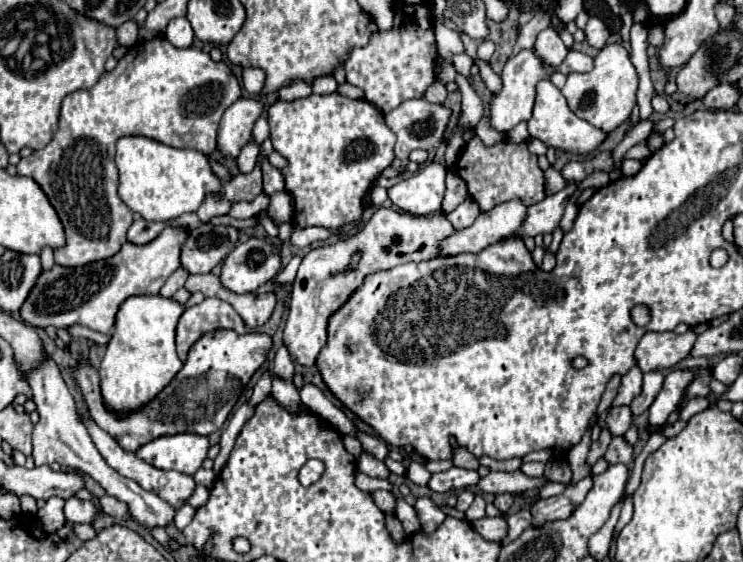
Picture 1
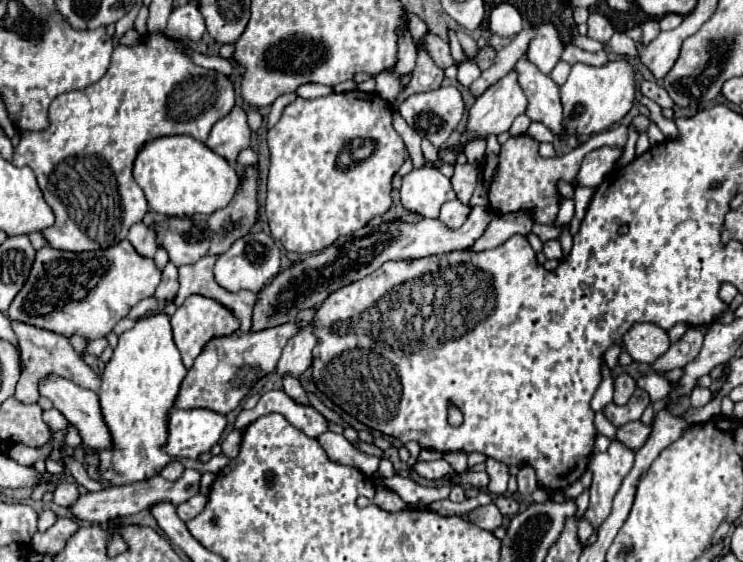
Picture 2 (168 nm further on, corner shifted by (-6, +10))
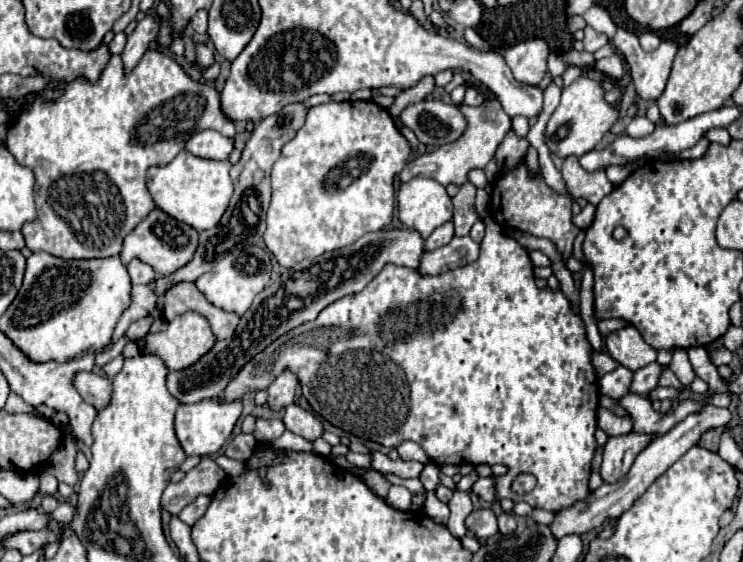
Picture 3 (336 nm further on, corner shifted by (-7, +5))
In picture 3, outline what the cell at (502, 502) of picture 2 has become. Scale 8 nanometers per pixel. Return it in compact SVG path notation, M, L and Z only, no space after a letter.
M501 513L499 515L499 533L503 533L503 535L511 535L513 531L515 531L515 515L513 513Z

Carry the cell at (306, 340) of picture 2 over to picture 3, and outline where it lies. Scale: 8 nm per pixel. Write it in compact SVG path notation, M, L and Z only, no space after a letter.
M285 369L267 389L269 393L269 405L273 409L281 409L289 403L293 403L293 397L295 397L295 389L299 385L299 379L295 377L295 373L291 373L289 369Z

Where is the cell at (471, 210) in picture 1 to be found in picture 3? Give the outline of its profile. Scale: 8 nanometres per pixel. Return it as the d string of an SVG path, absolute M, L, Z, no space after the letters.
M447 221L447 223L443 223L441 227L437 227L437 229L433 231L433 235L427 237L425 249L427 249L427 251L433 251L433 249L437 249L437 247L443 247L443 245L447 245L453 237L455 237L455 225L453 225L453 221Z

